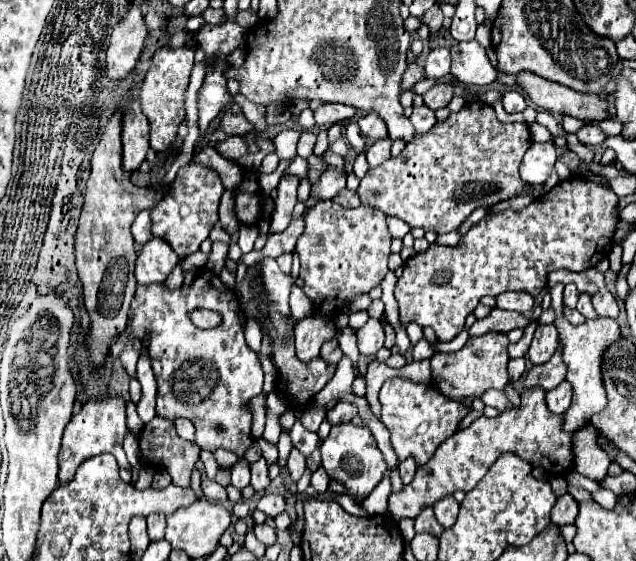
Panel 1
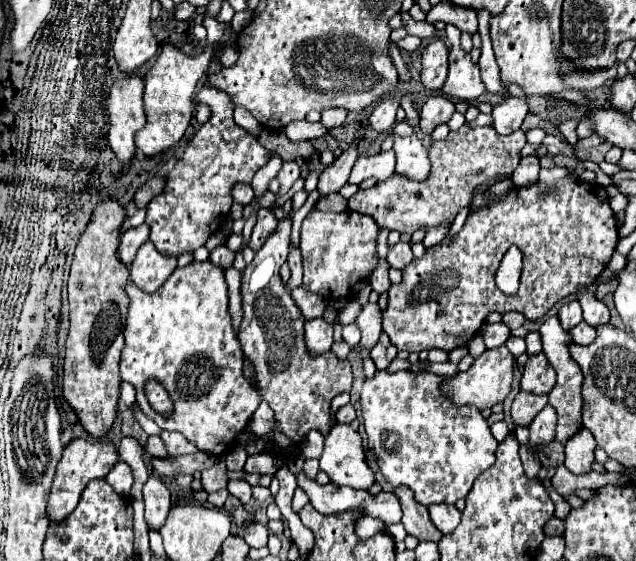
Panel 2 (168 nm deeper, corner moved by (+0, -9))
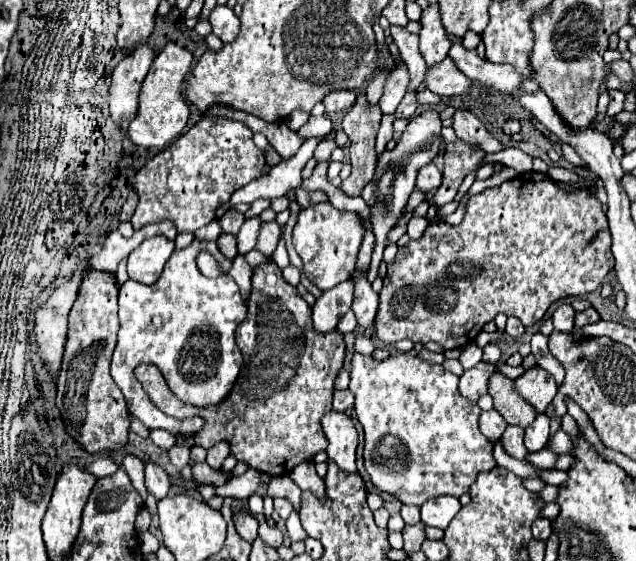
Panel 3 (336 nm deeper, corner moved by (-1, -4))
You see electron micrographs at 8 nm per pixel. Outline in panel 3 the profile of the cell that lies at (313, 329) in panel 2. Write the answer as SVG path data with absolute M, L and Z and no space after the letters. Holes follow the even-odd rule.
M350 280L340 282L338 286L326 290L312 308L314 330L318 334L328 334L328 332L336 330L338 316L346 314L350 310L352 298L354 298L354 284Z

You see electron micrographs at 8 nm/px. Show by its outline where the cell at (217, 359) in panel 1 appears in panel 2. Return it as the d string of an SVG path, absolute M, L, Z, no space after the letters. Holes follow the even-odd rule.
M193 261L183 269L175 269L173 275L155 293L145 293L131 281L125 285L125 293L129 297L129 311L123 331L125 349L119 361L121 381L127 381L135 387L139 409L147 417L151 417L161 429L179 431L201 451L221 457L235 445L237 433L243 431L243 427L249 423L251 415L259 407L259 393L253 391L243 375L243 351L231 327L229 295L223 269L213 265L211 261ZM147 379L157 379L169 391L175 403L175 411L171 417L163 417L151 409L143 391Z

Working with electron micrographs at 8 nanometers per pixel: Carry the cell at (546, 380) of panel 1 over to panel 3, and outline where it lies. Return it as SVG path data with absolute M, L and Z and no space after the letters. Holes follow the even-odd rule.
M495 372L490 378L490 396L494 398L494 408L504 416L508 424L516 424L520 428L528 428L534 418L536 410L524 402L520 394L514 390L514 381L500 372Z

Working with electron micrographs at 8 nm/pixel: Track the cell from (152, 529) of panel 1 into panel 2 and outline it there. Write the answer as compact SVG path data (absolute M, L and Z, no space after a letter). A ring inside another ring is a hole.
M149 475L143 487L143 499L145 499L147 525L157 531L165 523L165 517L171 509L171 493L157 475Z

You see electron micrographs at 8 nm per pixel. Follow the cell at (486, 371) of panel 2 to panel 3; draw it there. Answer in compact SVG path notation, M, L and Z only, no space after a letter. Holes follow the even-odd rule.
M478 362L474 368L464 370L460 376L460 394L470 402L478 402L484 394L488 394L488 378L496 372L496 364Z

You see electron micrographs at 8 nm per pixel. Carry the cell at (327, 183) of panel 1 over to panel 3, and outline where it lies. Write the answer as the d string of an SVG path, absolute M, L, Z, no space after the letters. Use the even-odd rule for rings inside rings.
M378 72L366 86L366 98L370 104L378 104L380 96L382 96L382 88L384 88L384 82L386 82L386 76L388 72Z

